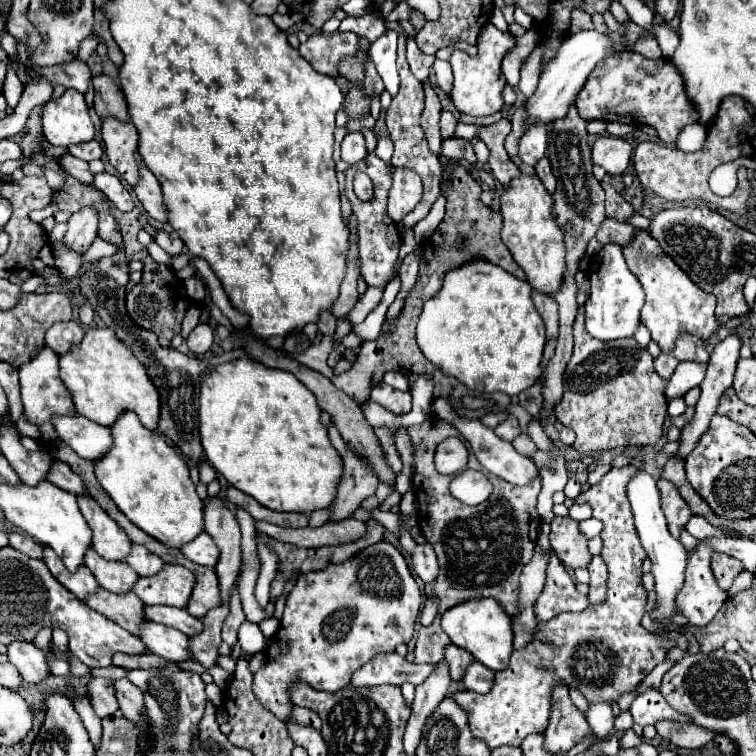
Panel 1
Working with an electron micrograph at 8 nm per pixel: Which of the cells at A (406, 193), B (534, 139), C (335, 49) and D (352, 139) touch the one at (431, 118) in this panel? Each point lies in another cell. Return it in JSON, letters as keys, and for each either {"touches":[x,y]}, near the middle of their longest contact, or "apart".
{"A":"apart","B":"apart","C":"apart","D":"apart"}

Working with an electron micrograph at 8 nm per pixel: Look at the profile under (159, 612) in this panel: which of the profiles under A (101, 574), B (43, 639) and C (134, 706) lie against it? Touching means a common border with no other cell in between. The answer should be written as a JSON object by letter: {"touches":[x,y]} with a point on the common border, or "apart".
{"A":"apart","B":"apart","C":"apart"}

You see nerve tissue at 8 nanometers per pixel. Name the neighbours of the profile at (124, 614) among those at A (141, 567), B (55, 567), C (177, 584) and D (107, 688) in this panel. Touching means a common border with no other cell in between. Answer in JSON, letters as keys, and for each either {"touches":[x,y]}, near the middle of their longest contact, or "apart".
{"A":"apart","B":{"touches":[91,594]},"C":{"touches":[139,597]},"D":"apart"}

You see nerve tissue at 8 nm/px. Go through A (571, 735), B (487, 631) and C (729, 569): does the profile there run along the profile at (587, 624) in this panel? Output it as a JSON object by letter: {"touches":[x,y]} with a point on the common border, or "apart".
{"A":{"touches":[552,704]},"B":{"touches":[508,664]},"C":"apart"}

